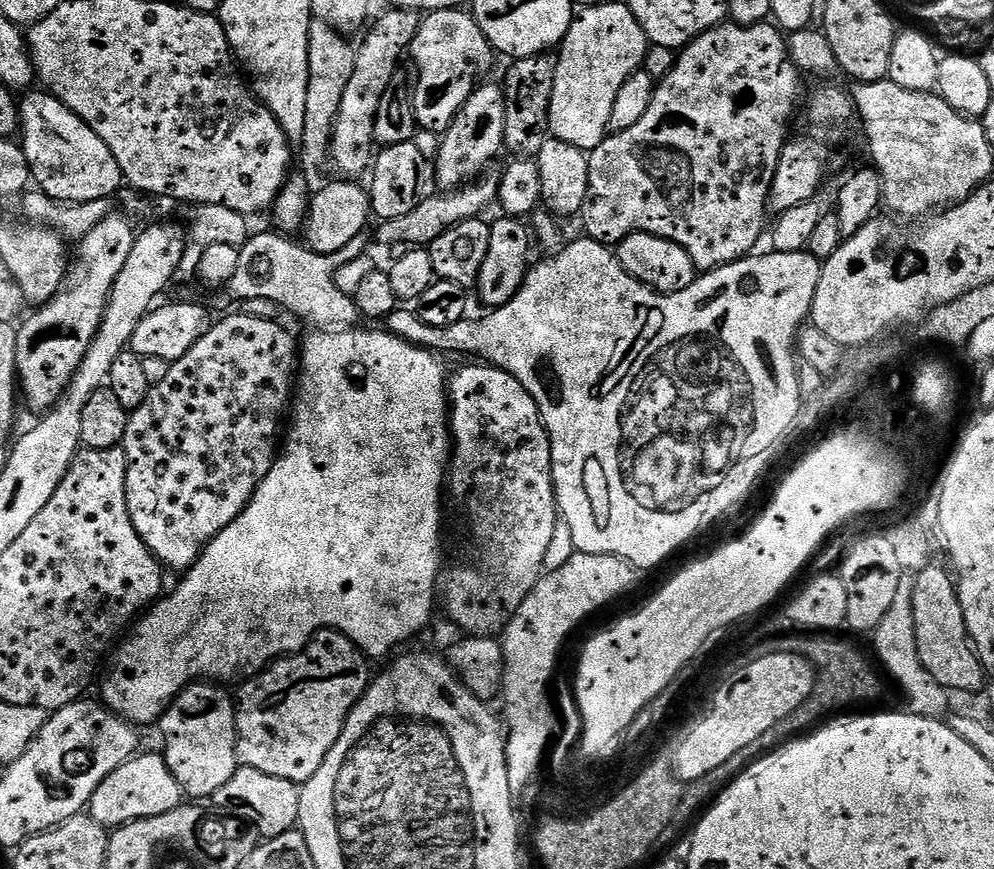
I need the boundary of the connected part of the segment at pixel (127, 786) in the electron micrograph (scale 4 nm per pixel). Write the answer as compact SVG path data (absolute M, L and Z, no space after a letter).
M152 752L137 754L126 761L114 774L106 777L94 790L92 801L87 811L109 830L115 830L124 824L129 824L142 818L154 818L158 814L166 814L170 810L179 808L182 803L182 793L174 774L166 766L163 755Z

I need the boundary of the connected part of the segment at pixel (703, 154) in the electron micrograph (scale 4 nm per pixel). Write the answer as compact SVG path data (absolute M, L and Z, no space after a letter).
M725 22L719 24L717 28L711 28L702 33L698 38L694 38L688 43L685 48L679 49L678 55L675 57L672 69L670 69L664 76L664 79L659 81L656 86L656 93L654 98L650 102L650 106L646 109L645 116L637 122L635 126L630 126L630 130L622 130L621 132L614 132L605 135L603 142L597 146L588 157L588 198L584 201L584 207L582 209L582 217L584 216L584 228L586 231L587 239L596 240L599 244L605 246L615 245L617 242L625 240L630 234L635 232L645 232L646 234L654 234L658 238L666 238L670 242L674 242L678 246L682 246L682 250L686 250L686 254L690 254L690 258L694 262L694 266L698 270L711 270L718 268L722 264L732 264L735 260L740 260L749 255L753 251L752 248L760 240L760 235L765 235L766 225L769 223L768 216L770 217L770 209L768 207L768 199L772 193L772 187L774 186L774 174L778 170L778 158L782 158L782 150L785 144L790 139L790 133L788 133L788 127L792 124L792 119L796 116L796 107L800 104L800 95L804 92L804 84L802 81L802 73L796 64L790 58L788 53L788 41L785 33L781 31L775 23L765 22L763 24L738 24L735 22Z

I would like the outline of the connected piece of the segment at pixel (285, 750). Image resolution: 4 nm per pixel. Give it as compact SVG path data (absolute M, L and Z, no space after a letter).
M325 630L317 632L303 652L285 656L269 664L257 676L245 679L239 685L240 696L238 692L234 700L237 761L245 768L262 770L262 774L286 778L301 786L314 778L314 774L318 774L318 766L326 762L326 754L330 754L334 742L338 742L352 707L368 689L370 675L367 663L364 653L353 640L346 638L346 634Z

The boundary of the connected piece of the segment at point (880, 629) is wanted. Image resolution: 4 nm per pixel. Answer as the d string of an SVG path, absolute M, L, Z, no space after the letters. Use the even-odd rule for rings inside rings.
M905 574L898 582L898 594L894 594L894 602L890 610L886 610L886 618L877 626L874 633L876 652L884 663L884 668L896 679L898 687L904 691L908 699L907 711L913 716L930 716L940 718L945 715L944 707L948 704L949 693L934 677L930 670L926 670L918 654L916 641L916 623L914 622L914 602L912 601L913 577ZM944 712L944 713L943 713Z

